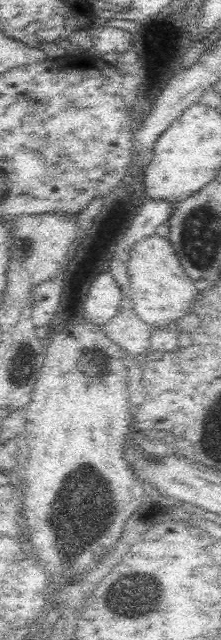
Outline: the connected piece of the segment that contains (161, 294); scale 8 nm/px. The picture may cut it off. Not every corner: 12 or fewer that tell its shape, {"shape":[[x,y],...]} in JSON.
{"shape":[[169,239],[133,245],[129,291],[151,327],[193,309],[197,293]]}

